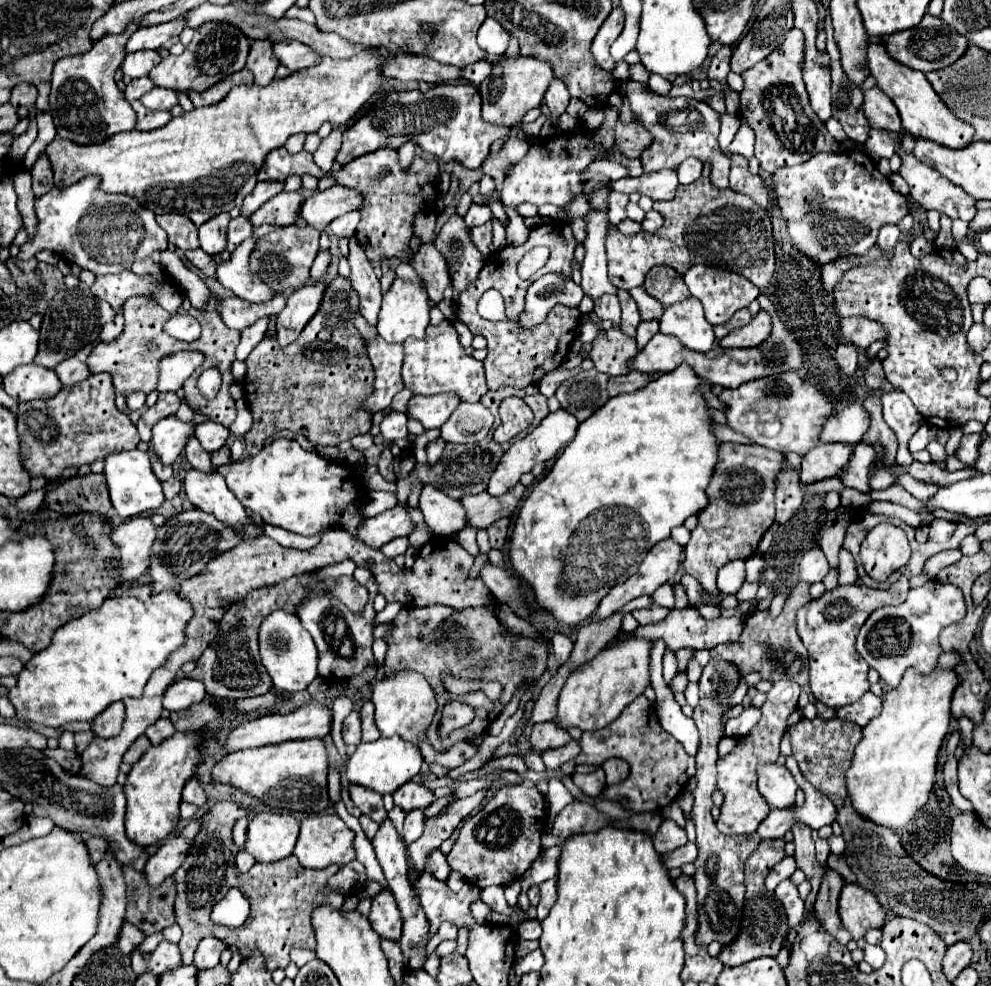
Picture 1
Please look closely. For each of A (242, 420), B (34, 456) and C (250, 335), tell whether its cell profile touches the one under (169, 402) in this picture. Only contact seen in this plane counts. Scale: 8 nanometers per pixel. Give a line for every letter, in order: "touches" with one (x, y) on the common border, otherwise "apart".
A: apart
B: touches (137, 432)
C: apart

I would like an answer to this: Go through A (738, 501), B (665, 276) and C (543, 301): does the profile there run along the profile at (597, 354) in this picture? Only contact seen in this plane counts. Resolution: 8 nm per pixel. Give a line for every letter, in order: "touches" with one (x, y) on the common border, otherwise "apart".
A: apart
B: apart
C: apart

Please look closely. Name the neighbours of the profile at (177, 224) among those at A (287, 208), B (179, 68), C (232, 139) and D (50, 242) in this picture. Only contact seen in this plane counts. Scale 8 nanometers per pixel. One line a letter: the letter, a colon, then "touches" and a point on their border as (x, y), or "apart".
A: apart
B: apart
C: touches (180, 214)
D: touches (162, 228)

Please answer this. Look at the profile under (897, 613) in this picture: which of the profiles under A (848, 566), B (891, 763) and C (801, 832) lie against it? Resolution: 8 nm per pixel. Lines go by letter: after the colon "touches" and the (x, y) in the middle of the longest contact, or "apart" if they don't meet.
A: apart
B: touches (906, 671)
C: apart

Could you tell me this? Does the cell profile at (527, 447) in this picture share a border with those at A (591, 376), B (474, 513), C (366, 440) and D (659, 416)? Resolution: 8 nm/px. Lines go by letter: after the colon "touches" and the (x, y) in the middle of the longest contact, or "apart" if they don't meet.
A: touches (571, 413)
B: touches (503, 493)
C: apart
D: touches (569, 441)

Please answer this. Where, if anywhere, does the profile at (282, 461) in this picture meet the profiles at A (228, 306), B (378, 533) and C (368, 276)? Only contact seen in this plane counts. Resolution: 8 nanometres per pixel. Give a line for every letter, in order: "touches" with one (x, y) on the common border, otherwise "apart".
A: apart
B: touches (357, 525)
C: apart

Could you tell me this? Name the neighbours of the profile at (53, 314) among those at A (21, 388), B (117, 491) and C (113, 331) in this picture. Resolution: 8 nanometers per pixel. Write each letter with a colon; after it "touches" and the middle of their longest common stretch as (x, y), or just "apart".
A: touches (43, 366)
B: apart
C: touches (102, 326)

